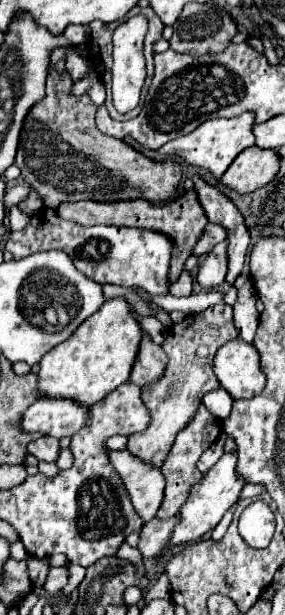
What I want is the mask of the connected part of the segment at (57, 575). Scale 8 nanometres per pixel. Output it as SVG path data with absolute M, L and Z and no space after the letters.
M51 567L44 583L44 589L50 593L55 593L61 591L67 583L67 567Z

